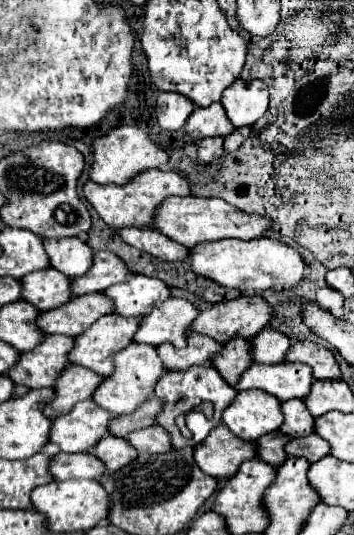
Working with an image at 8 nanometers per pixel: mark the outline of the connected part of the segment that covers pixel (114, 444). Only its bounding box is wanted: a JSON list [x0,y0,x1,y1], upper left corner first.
[92,435,138,471]

